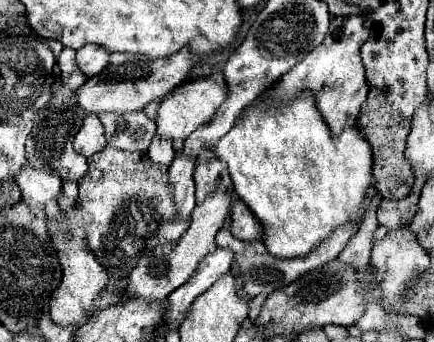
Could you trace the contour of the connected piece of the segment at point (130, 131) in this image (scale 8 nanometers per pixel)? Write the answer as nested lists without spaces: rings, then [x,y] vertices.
[[[144,109],[132,113],[104,113],[98,117],[104,125],[108,145],[132,153],[148,151],[150,141],[156,133],[156,123],[144,115]]]

